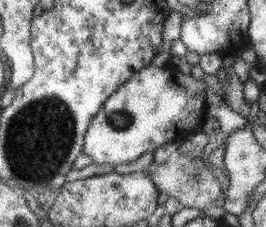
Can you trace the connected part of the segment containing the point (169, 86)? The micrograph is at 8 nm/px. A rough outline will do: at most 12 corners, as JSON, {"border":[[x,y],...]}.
{"border":[[171,61],[89,122],[92,163],[131,163],[201,131],[205,81]]}

